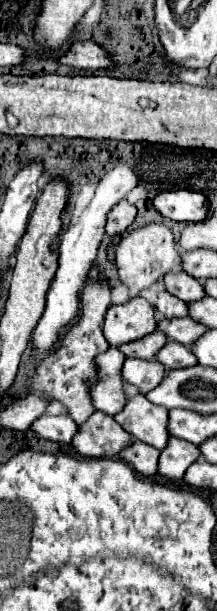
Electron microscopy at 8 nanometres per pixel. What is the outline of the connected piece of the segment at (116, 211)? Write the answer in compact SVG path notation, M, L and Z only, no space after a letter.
M120 200L116 204L116 208L112 208L112 212L108 214L108 224L106 224L106 234L108 236L116 236L126 232L126 228L132 224L136 216L136 206L128 204L126 200Z

